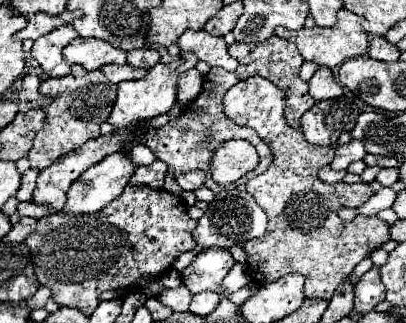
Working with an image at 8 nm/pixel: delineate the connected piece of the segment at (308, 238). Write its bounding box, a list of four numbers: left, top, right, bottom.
[224,76,390,300]

